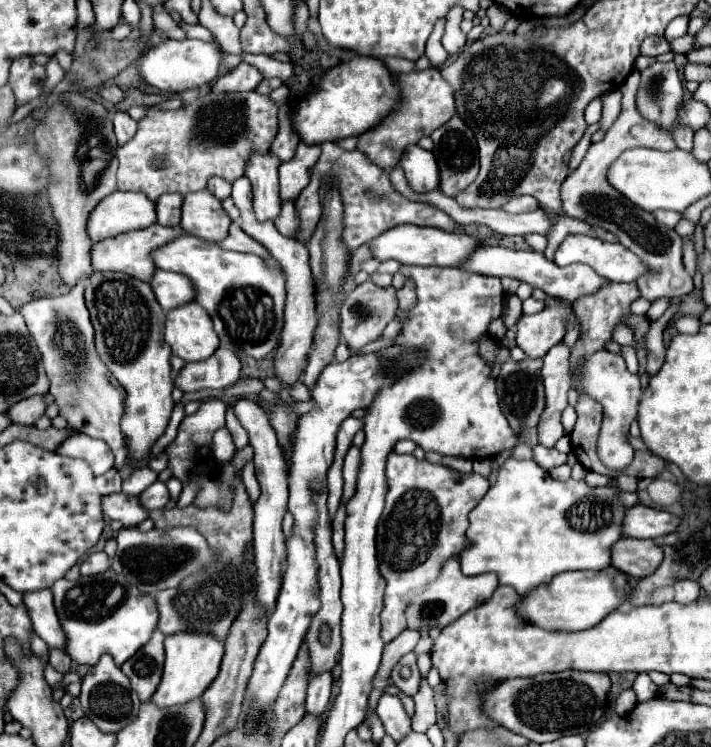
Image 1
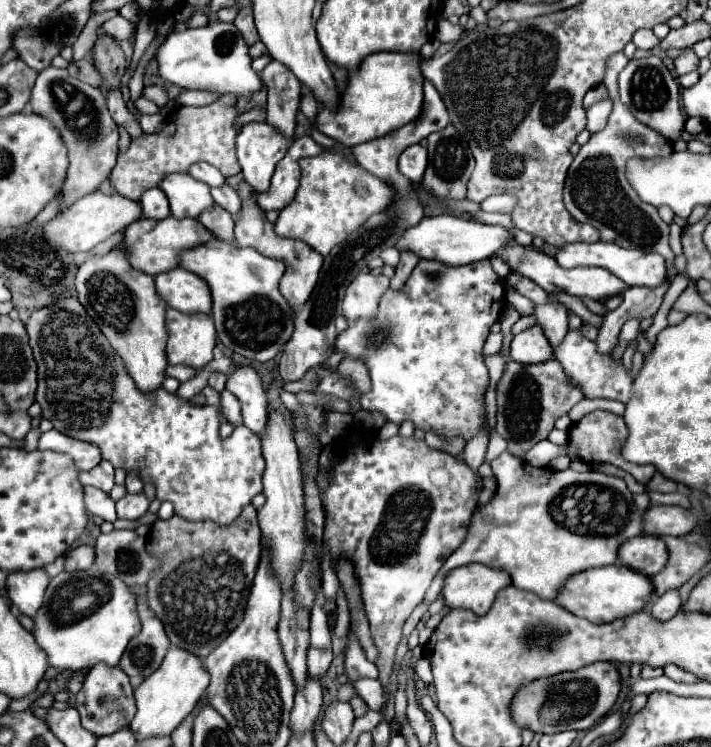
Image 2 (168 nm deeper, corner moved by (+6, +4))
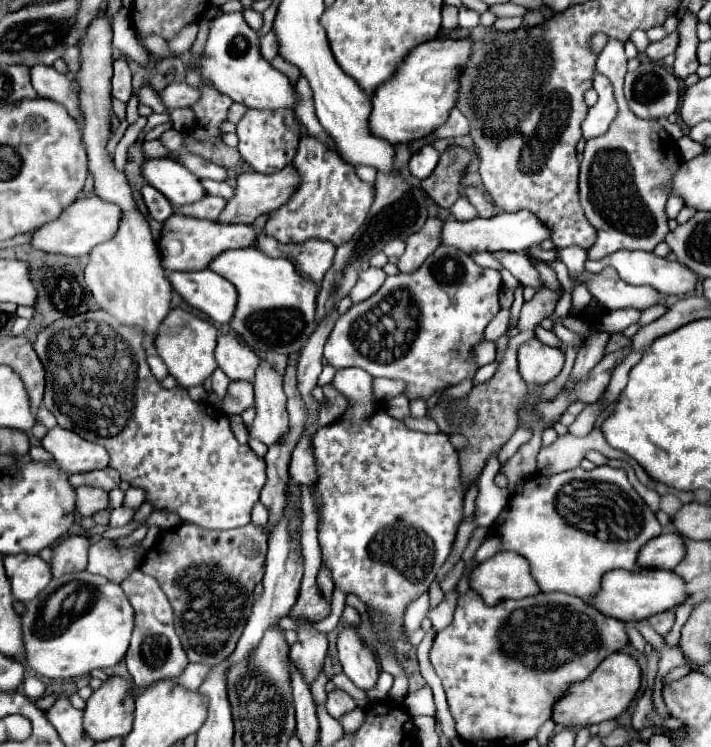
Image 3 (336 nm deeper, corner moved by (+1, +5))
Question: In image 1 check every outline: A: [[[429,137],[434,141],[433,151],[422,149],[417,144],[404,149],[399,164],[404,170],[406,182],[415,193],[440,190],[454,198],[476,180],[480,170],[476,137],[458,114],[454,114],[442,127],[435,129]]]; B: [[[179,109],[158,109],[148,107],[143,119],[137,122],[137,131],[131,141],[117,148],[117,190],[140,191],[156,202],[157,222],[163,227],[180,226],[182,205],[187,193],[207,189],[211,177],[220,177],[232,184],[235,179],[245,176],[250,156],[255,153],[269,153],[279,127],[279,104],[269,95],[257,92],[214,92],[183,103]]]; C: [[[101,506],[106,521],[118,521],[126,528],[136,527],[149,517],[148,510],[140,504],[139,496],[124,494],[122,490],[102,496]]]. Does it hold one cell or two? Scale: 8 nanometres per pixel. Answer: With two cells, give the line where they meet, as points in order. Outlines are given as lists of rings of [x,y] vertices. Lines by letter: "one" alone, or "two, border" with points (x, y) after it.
A: two, border (433, 151), (439, 169), (439, 189)
B: two, border (182, 196), (179, 193), (167, 192), (162, 194), (156, 202)
C: one

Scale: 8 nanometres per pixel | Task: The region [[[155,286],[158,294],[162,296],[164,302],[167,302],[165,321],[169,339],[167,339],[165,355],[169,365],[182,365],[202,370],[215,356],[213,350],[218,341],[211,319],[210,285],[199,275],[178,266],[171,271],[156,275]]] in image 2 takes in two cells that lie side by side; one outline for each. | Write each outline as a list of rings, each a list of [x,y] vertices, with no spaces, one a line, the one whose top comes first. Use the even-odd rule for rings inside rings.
[[[178,266],[155,276],[155,286],[167,307],[181,313],[211,316],[210,285],[199,275]]]
[[[167,307],[165,312],[169,365],[188,366],[202,370],[215,356],[217,333],[211,316],[187,314]]]

